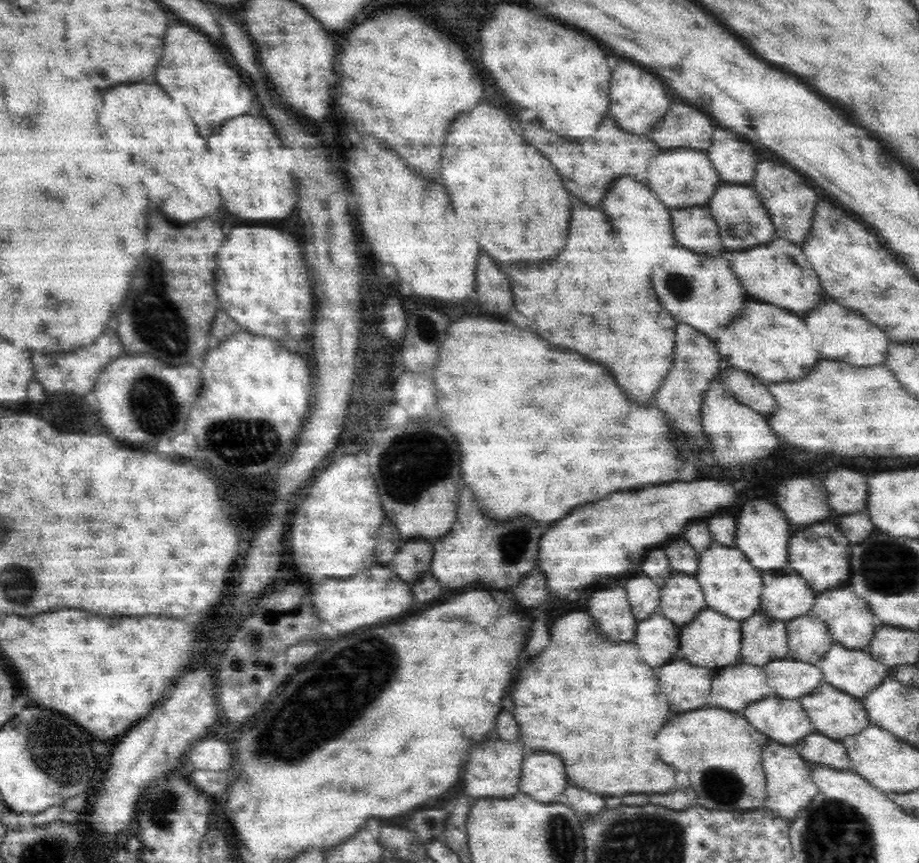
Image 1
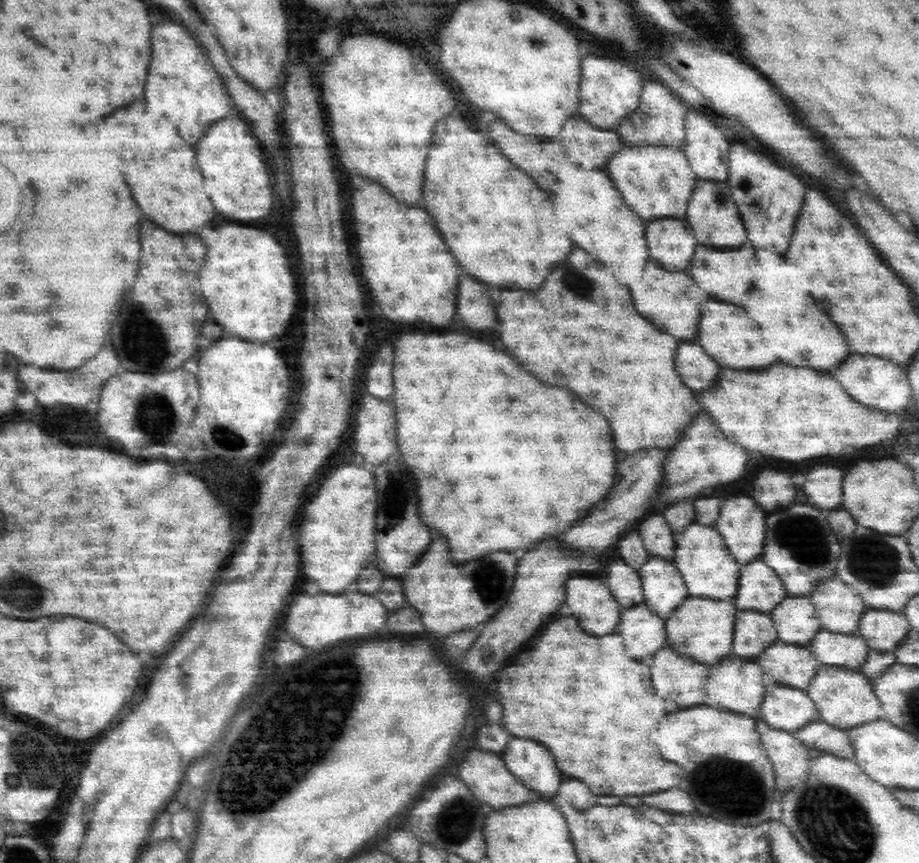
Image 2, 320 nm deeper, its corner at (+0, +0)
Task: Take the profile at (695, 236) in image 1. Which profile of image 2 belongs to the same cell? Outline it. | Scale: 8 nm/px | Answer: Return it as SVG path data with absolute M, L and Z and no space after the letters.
M686 216L648 220L646 235L653 259L663 262L670 270L690 270L700 241Z

